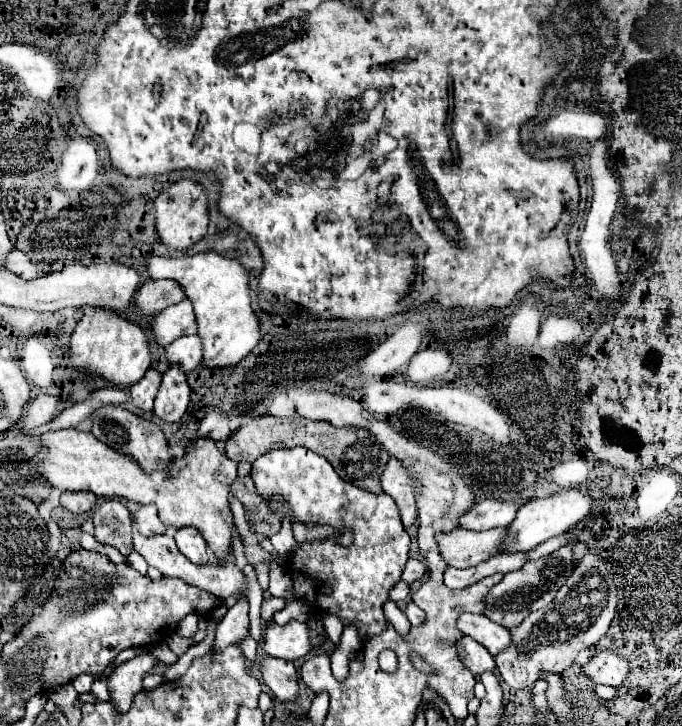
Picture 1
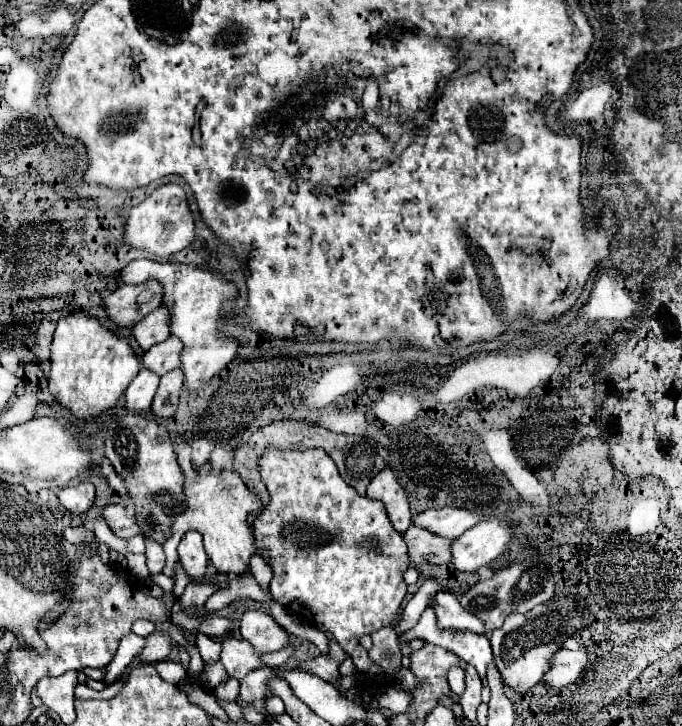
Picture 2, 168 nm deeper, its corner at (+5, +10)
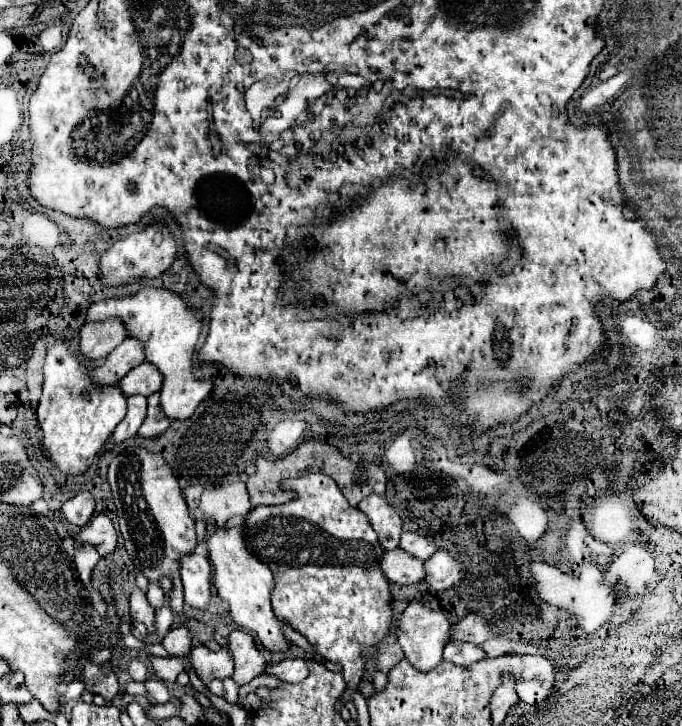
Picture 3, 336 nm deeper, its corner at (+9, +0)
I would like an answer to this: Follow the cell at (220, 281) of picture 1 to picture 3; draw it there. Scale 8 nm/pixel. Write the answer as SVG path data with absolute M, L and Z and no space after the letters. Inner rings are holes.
M143 288L127 298L101 300L89 306L85 322L103 322L109 318L119 318L125 324L127 334L145 344L145 360L163 374L159 394L165 416L169 420L191 418L195 408L211 390L211 382L201 382L191 372L191 356L201 332L201 316L195 310L189 310L177 294L169 294L161 288Z

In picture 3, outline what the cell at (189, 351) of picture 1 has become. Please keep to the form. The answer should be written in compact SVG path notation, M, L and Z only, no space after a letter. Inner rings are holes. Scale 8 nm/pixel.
M143 362L141 366L133 368L125 378L119 380L119 390L127 398L133 394L151 396L159 388L161 388L161 376L157 374L157 370L153 370L153 366L149 366L149 362Z

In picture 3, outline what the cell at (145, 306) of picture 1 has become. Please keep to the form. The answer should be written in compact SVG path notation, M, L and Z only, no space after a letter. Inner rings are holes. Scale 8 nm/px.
M105 320L95 324L85 324L79 334L79 350L85 360L101 362L107 354L117 348L127 338L125 328L117 320Z

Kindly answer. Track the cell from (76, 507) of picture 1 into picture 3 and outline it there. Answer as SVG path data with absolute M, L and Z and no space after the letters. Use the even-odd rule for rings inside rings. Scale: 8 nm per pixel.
M79 492L63 504L65 518L75 526L85 526L95 512L95 500L91 492Z

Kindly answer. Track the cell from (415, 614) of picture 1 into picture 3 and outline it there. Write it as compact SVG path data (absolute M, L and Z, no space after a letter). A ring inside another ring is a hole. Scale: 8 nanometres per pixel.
M449 642L447 644L447 660L453 664L469 666L483 658L485 658L485 652L475 644L465 644L465 642Z

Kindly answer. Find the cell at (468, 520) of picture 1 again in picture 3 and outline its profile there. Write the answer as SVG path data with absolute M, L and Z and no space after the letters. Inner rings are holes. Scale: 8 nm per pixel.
M403 532L399 548L405 550L407 554L419 558L419 560L427 560L437 550L437 544L435 544L433 536L427 538L427 536L421 536L417 532Z

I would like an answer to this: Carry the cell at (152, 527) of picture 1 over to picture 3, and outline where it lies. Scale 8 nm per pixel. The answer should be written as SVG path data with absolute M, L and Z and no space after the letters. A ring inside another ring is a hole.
M95 514L87 526L83 526L77 534L71 536L75 544L91 544L97 548L101 556L107 556L117 546L117 532L113 522L105 514Z

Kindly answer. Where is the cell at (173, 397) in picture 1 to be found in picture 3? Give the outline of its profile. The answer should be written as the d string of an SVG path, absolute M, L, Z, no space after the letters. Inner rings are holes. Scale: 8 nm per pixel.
M151 394L147 398L149 406L147 406L147 418L139 428L139 436L143 438L157 438L161 436L167 426L169 426L169 418L165 418L165 414L161 414L161 406L159 406L159 398L157 394Z

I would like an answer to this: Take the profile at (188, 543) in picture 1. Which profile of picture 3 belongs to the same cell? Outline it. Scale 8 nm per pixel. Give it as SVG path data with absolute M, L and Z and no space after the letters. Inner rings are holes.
M189 554L181 558L181 580L185 586L185 604L205 608L211 598L211 564L205 556Z

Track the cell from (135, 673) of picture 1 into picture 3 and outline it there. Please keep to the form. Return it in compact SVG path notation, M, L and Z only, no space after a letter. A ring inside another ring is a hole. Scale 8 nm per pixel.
M187 626L171 628L163 638L163 646L171 656L187 656L193 646L193 634Z

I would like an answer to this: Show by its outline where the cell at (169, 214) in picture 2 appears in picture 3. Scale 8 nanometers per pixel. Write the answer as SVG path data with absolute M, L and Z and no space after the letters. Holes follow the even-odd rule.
M153 224L141 232L133 232L123 240L117 240L99 260L99 270L97 276L107 288L131 284L133 280L139 278L157 278L161 276L175 260L177 252L177 242L171 238L167 226L163 224Z

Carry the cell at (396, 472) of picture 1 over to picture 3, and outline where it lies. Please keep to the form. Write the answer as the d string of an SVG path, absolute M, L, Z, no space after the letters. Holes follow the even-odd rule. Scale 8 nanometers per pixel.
M379 494L367 496L365 500L359 502L357 508L367 516L369 524L371 524L373 530L377 532L379 544L381 544L385 550L397 548L403 522L401 522L399 514L395 512L395 508L387 504L385 496L379 496Z

